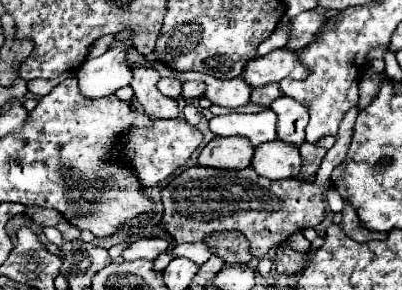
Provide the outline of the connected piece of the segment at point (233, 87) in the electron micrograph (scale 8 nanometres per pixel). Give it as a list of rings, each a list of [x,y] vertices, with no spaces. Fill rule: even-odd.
[[[174,71],[174,74],[182,81],[205,81],[205,85],[207,85],[205,97],[215,105],[241,107],[241,105],[249,103],[251,87],[241,77],[237,77],[237,79],[217,79],[217,77],[194,71]]]

